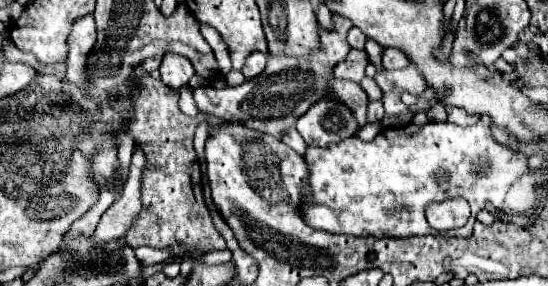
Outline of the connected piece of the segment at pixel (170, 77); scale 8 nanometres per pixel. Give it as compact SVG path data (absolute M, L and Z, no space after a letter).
M167 52L163 56L159 72L161 72L161 80L173 90L179 90L181 86L189 82L191 76L195 76L191 60L183 58L181 54L173 54L173 52Z

